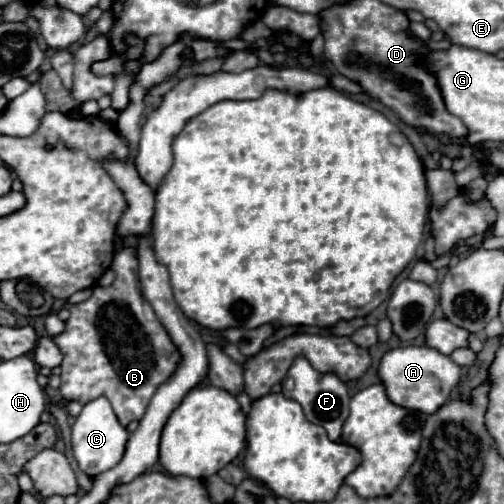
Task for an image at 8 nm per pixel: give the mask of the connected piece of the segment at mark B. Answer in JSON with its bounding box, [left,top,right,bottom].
[54,247,180,427]

